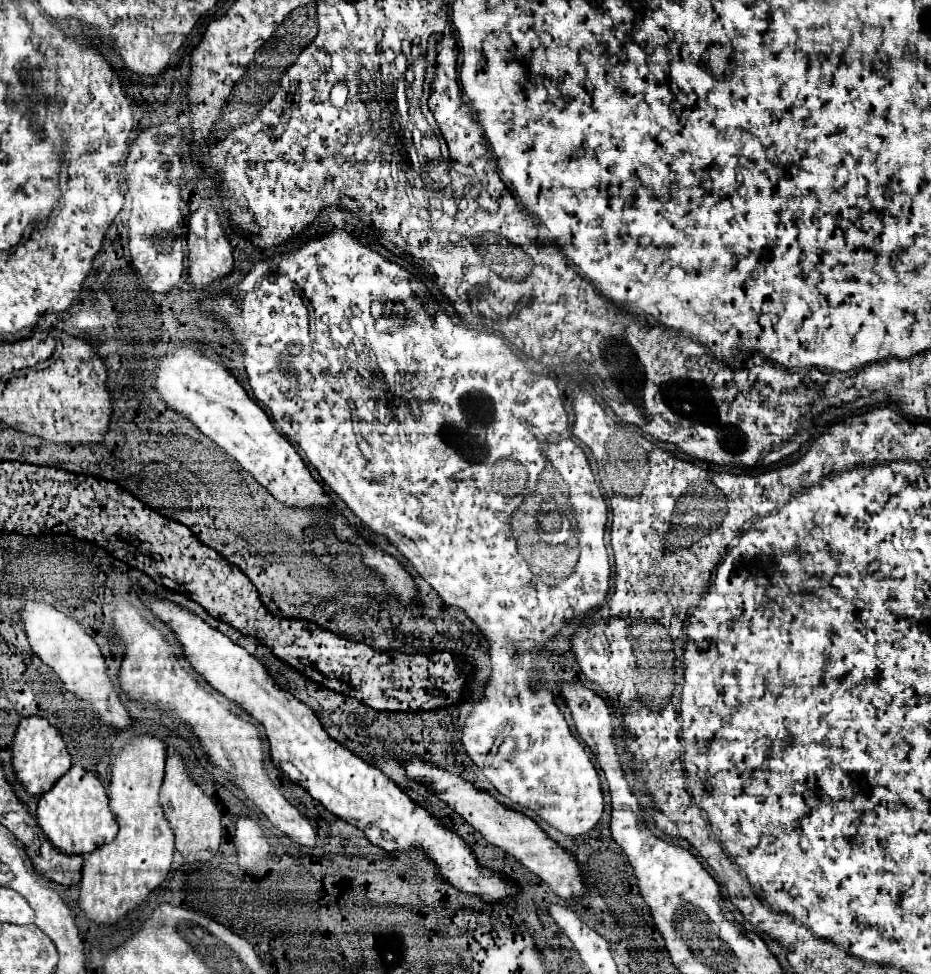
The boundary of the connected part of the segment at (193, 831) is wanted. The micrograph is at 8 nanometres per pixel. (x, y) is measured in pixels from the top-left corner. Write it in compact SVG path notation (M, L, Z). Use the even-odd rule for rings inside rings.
M168 750L166 776L160 790L160 804L162 804L168 824L174 830L176 850L184 856L186 864L210 860L218 852L218 846L222 840L222 824L220 824L222 814L218 806L188 778L184 760L174 750Z

